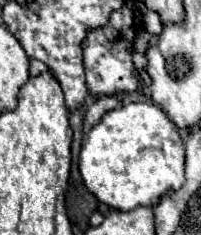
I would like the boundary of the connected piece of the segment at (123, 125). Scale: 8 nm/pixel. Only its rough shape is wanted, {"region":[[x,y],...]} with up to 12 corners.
{"region":[[158,106],[92,126],[86,188],[110,208],[156,206],[184,184],[184,142]]}

